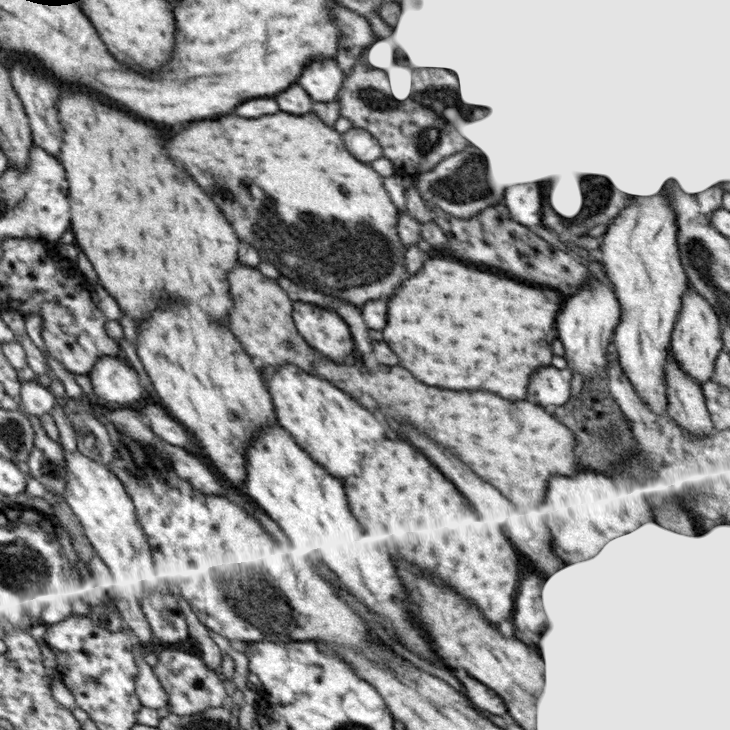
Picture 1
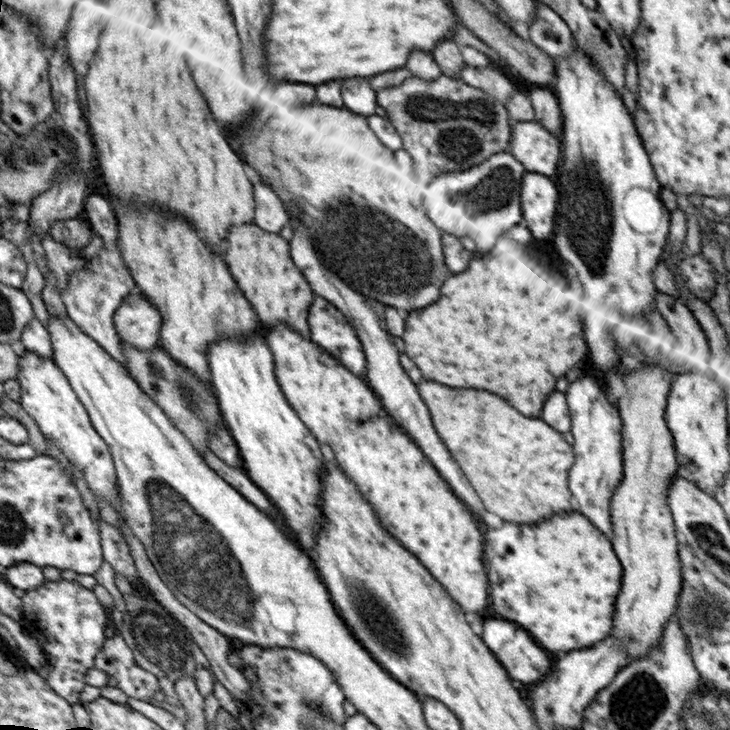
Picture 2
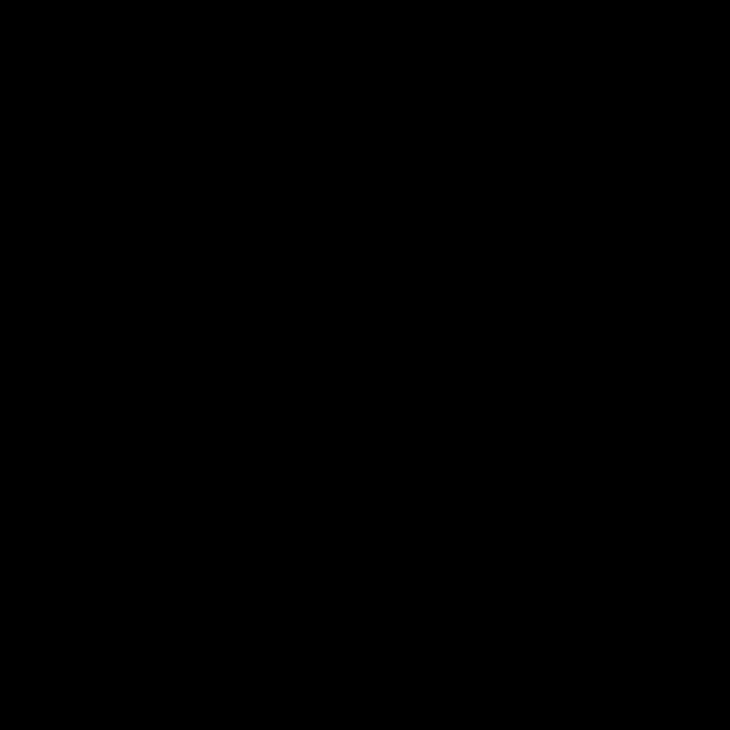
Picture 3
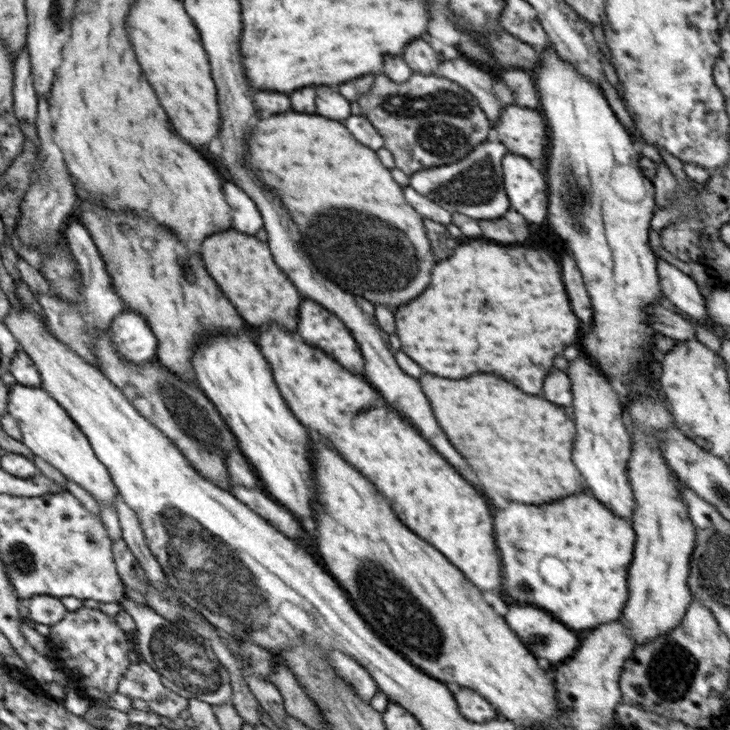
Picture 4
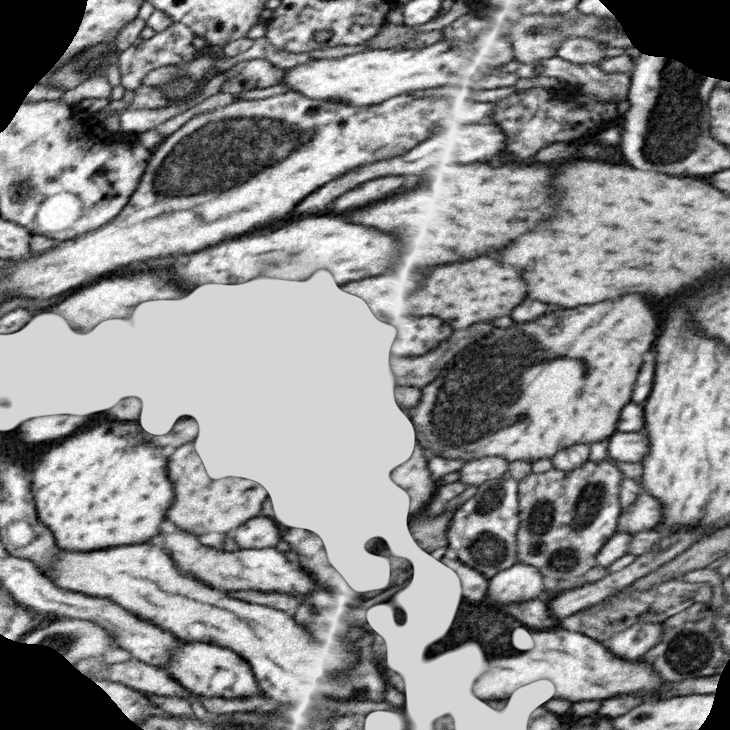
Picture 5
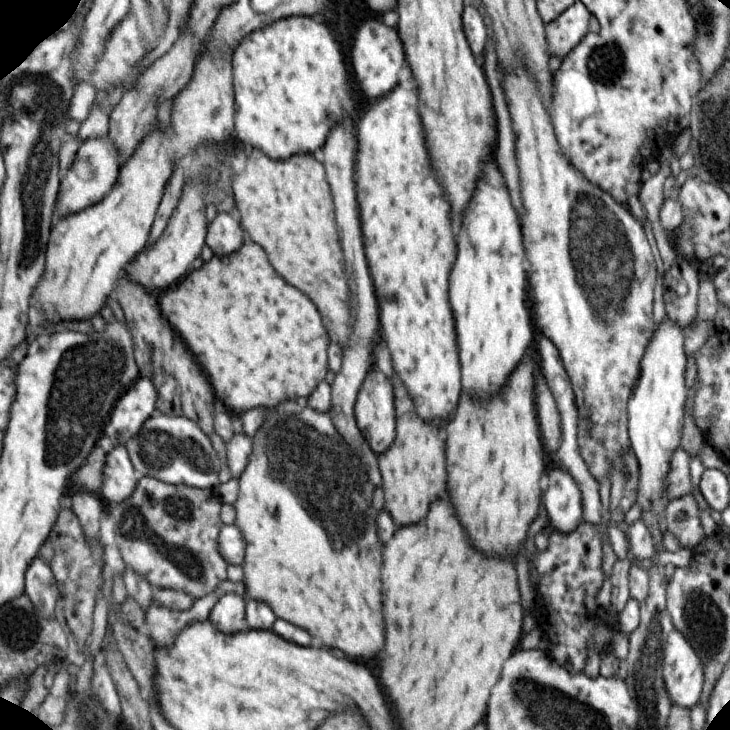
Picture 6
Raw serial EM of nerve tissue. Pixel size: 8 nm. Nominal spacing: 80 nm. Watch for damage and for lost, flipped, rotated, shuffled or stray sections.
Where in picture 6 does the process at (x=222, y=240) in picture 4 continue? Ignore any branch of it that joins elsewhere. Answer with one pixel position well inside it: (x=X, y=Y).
(x=414, y=475)

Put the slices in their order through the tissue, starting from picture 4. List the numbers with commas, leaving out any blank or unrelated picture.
4, 2, 5, 6, 1

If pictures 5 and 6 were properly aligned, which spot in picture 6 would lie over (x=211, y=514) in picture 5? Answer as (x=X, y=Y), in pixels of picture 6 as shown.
(x=253, y=190)

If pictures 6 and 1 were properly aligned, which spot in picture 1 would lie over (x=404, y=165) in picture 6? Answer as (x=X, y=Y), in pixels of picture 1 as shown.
(x=458, y=547)

